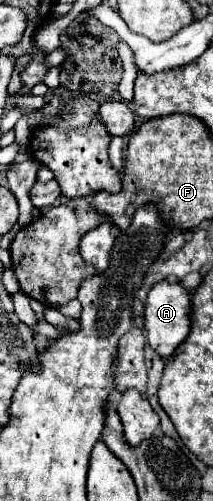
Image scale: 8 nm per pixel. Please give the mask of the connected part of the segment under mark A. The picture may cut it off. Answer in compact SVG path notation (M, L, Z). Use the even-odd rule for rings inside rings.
M159 281L153 285L153 289L147 295L145 301L145 315L143 315L143 327L147 331L147 341L149 347L159 353L163 359L167 359L179 343L185 341L189 335L189 291L185 291L179 283L169 283L169 281Z

